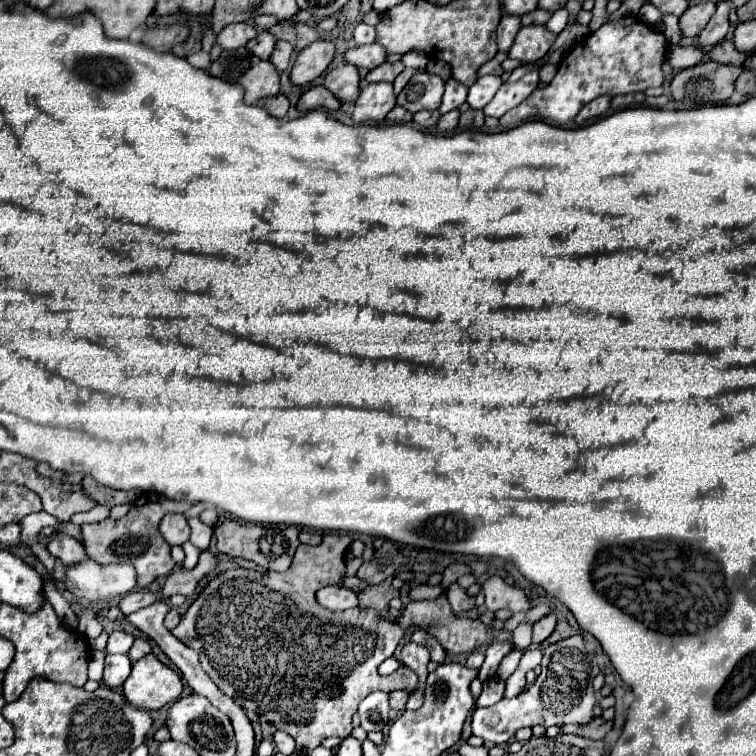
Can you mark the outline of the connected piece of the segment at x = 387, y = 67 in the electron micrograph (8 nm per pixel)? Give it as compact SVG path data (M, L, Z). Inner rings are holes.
M384 62L382 66L378 66L378 68L374 68L374 70L368 72L366 82L382 82L382 80L394 82L396 76L398 76L402 70L404 70L404 64L402 64L402 62Z

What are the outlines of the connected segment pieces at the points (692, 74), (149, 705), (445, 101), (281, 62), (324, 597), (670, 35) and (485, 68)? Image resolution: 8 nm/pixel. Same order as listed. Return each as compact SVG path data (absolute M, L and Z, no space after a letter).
M714 60L680 70L670 82L672 98L692 108L726 102L734 92L740 70L742 66L724 66Z
M148 654L132 664L132 674L122 684L122 694L136 708L158 710L178 700L182 694L182 678L154 654Z
M450 78L446 82L446 92L444 92L444 98L442 98L442 104L440 104L440 114L446 114L454 108L460 108L464 102L466 102L466 94L468 94L468 88L464 88L460 82L456 82L454 78Z
M278 40L278 42L276 42L276 48L274 48L272 56L270 56L270 62L274 64L274 68L276 68L278 72L284 72L284 70L290 66L292 52L294 52L292 44L288 44L288 42L284 42L284 40Z
M328 586L328 588L318 590L316 598L328 610L348 610L348 608L356 608L358 606L358 596L348 588Z
M664 14L664 35L671 46L679 44L683 35L680 32L680 26L678 26L678 18L676 16L670 16L670 14Z
M488 60L488 64L482 64L478 70L478 76L486 76L486 74L494 74L494 76L502 76L502 66L498 60Z

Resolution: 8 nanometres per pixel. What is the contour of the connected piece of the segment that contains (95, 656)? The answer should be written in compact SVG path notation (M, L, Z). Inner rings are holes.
M92 650L90 660L88 660L88 678L90 678L90 680L96 680L96 682L102 680L104 658L106 658L106 652L102 652L102 650Z

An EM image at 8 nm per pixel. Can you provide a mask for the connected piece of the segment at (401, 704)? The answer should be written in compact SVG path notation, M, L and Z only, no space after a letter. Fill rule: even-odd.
M402 690L390 692L390 706L392 706L394 710L398 710L400 714L406 710L406 702L408 702L408 694L404 694Z

